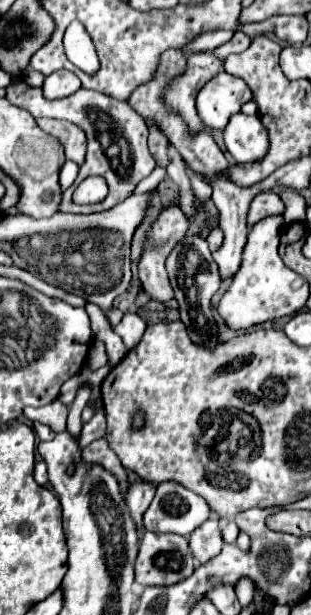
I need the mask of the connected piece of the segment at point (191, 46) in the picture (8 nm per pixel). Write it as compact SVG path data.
M217 30L217 32L201 32L197 34L197 42L189 42L183 46L185 54L193 54L193 52L203 52L203 50L213 50L213 46L219 46L223 42L227 42L233 36L233 32L229 30Z

